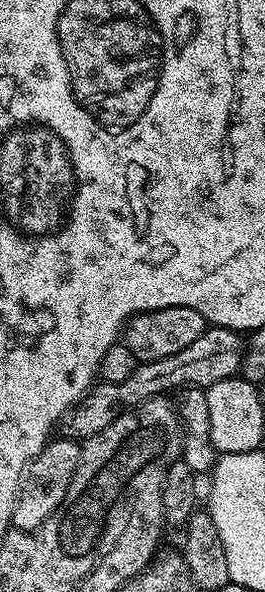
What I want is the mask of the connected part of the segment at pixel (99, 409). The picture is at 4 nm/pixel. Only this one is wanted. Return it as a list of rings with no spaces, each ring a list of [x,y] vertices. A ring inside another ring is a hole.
[[[209,326],[198,341],[186,345],[174,357],[158,357],[158,361],[149,363],[137,362],[134,373],[126,377],[126,381],[117,383],[97,382],[92,390],[64,416],[59,424],[61,436],[83,441],[102,433],[110,421],[114,421],[123,411],[137,407],[142,401],[153,399],[156,395],[167,396],[189,387],[207,389],[223,379],[231,379],[241,370],[244,362],[246,339],[239,331],[231,331],[228,327]]]

